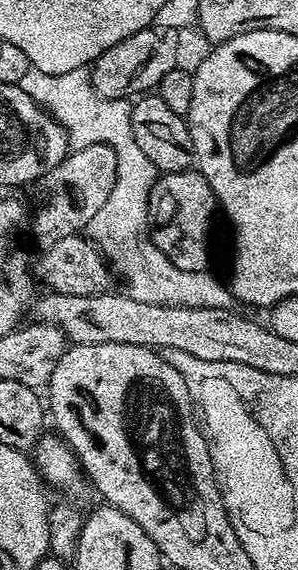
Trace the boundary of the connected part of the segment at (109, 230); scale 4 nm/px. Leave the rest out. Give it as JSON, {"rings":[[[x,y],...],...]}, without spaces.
{"rings":[[[32,67],[25,78],[21,78],[19,88],[62,126],[72,149],[104,144],[117,154],[117,178],[113,182],[113,190],[109,190],[109,198],[105,198],[101,210],[93,214],[85,232],[91,243],[103,253],[118,279],[120,276],[127,283],[127,295],[141,302],[172,304],[182,308],[228,307],[233,297],[224,281],[222,284],[207,270],[190,272],[188,268],[179,267],[159,249],[153,232],[151,236],[151,189],[155,187],[157,170],[133,138],[131,104],[127,100],[101,98],[91,85],[91,74],[87,68],[69,70],[65,74],[45,74]]]}

